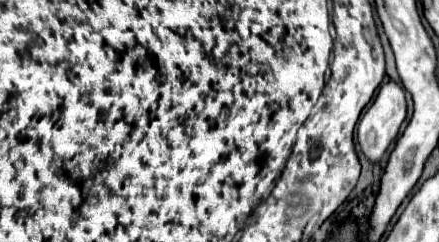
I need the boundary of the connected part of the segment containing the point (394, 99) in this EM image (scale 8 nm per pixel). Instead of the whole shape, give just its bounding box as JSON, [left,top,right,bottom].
[357,81,407,163]

